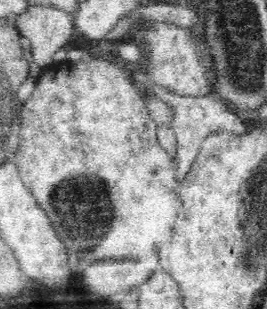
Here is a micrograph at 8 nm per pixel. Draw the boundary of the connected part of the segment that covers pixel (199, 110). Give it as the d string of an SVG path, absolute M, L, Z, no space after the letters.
M170 92L168 94L174 94L174 100L170 100L170 102L178 102L178 108L176 108L178 118L175 117L171 128L177 138L177 152L173 161L176 162L176 178L180 180L190 172L202 141L207 136L221 131L232 132L232 135L242 135L247 132L244 120L234 114L233 110L219 98L210 98L209 94L208 96L178 96L178 94Z

